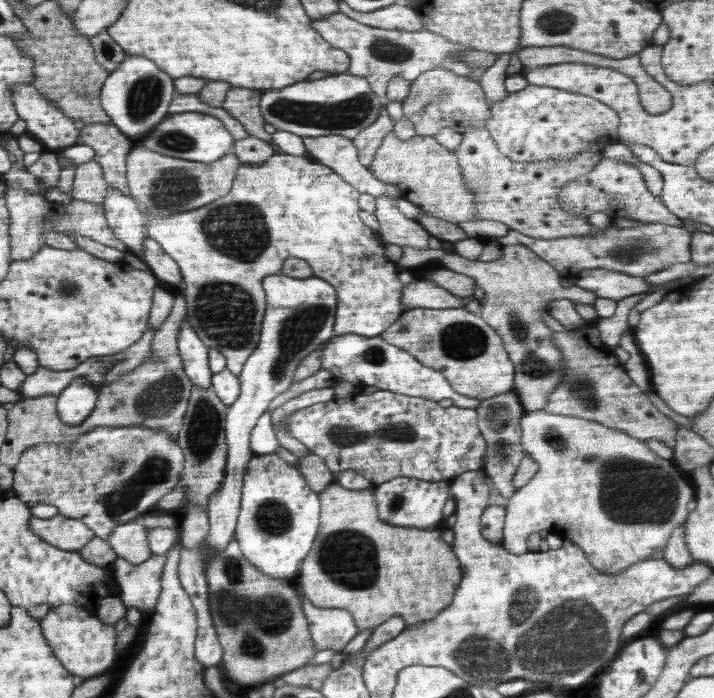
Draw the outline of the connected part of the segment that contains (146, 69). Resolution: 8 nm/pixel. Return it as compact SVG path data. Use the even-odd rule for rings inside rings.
M128 56L109 74L101 89L102 108L129 138L138 139L148 134L160 121L169 116L168 107L175 94L172 78L162 72L152 60L144 56Z

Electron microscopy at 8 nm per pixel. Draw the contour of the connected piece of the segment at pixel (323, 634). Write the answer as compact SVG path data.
M297 577L293 580L293 583L298 596L300 596L300 600L302 600L302 610L304 610L304 616L308 620L309 632L312 640L314 640L314 646L318 648L318 651L333 649L340 653L346 644L358 635L356 626L354 625L354 618L352 618L350 612L338 608L316 608L302 594L302 587L300 587Z

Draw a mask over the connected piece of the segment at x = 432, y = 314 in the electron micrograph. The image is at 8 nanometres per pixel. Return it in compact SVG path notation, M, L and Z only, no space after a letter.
M416 307L404 311L392 326L379 335L386 342L411 354L424 366L442 372L446 380L450 382L450 386L462 396L485 401L514 387L515 366L510 360L499 334L492 330L479 314L470 312L465 307L447 309Z

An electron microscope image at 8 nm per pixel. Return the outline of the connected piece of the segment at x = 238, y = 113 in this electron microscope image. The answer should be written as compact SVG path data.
M233 87L226 95L226 100L224 100L221 107L236 118L248 134L268 142L274 148L275 154L282 154L274 144L271 134L264 130L266 121L264 121L259 109L261 96L262 92L258 90Z

